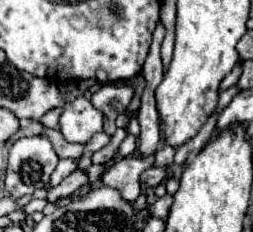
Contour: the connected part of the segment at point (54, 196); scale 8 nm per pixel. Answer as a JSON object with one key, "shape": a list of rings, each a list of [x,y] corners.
{"shape":[[[76,170],[76,172],[72,172],[68,178],[64,178],[58,186],[50,188],[46,200],[54,204],[54,202],[58,202],[58,200],[62,200],[62,198],[70,198],[70,196],[72,196],[74,192],[78,192],[86,182],[88,182],[88,176],[82,174],[80,170]]]}

